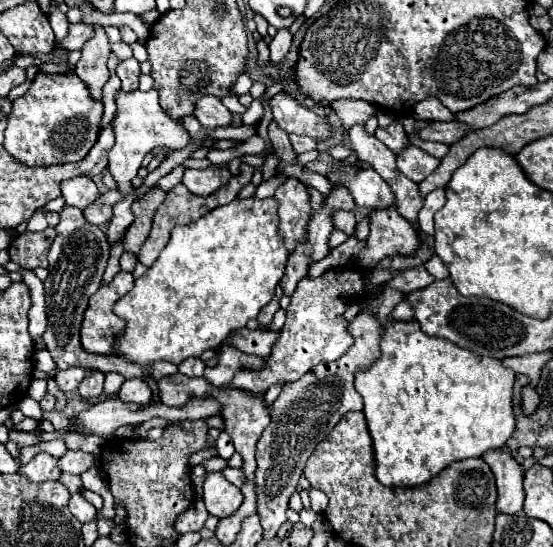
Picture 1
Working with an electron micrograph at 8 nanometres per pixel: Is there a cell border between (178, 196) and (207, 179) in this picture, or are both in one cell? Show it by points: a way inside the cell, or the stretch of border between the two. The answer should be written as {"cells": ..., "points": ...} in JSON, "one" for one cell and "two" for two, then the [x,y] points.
{"cells":"two","points":[[182,183],[196,196],[211,196],[214,192],[219,191],[221,187],[224,187],[233,176]]}

